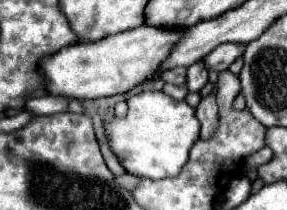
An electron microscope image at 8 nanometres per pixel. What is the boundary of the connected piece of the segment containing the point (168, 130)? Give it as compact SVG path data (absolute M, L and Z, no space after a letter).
M141 92L129 98L129 112L125 118L113 118L107 126L107 140L113 154L121 160L129 174L159 180L177 176L189 158L193 142L199 138L201 122L195 110L185 102L175 102L165 92Z

